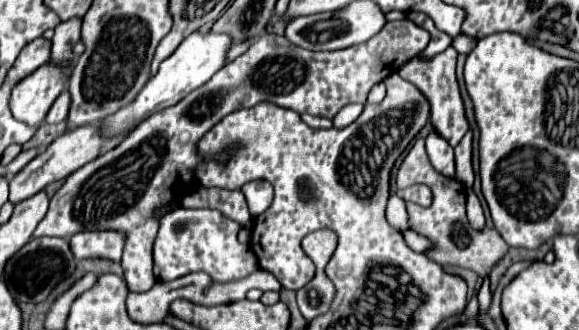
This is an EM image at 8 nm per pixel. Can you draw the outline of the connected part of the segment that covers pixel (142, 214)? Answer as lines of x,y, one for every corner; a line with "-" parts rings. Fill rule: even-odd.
410,19
386,23
384,29
366,43
360,43
360,45
354,45
348,49
340,49
340,51
320,51
320,53
296,47
296,45
288,43
282,35
264,33
264,37
258,37
244,55
240,55
232,63
224,65
224,69
214,73
214,77
210,81
206,81
204,85
194,89
190,95
186,95
178,105
148,117
120,145
116,145
114,149
106,151
102,157
96,157
88,165
74,171
50,199
50,209
48,209
46,217
38,223
34,237
50,235
50,237
68,239
82,231
116,229
118,233
126,235
122,269
124,269
124,279
126,279
128,289
136,291
136,293
148,291
156,283
156,277
152,273
152,245
154,245
154,237
156,237
158,225
160,225
160,219
156,217
156,213
166,209
168,205
180,207
182,197
198,187
196,167
202,163
208,163
208,157
204,157
198,151
198,141
204,137
204,133
216,121
220,121
224,115
228,115
236,109
252,107
260,101
272,101
286,109
294,109
300,115
308,113
308,115
316,115
316,117
334,119
336,113
344,105
366,103
368,91
376,83
384,81
388,75
396,73
406,61
414,59
420,51
424,51
428,41
430,41
430,33
426,29
420,29
418,25
414,25
-
184,133
188,133
186,143
182,143

